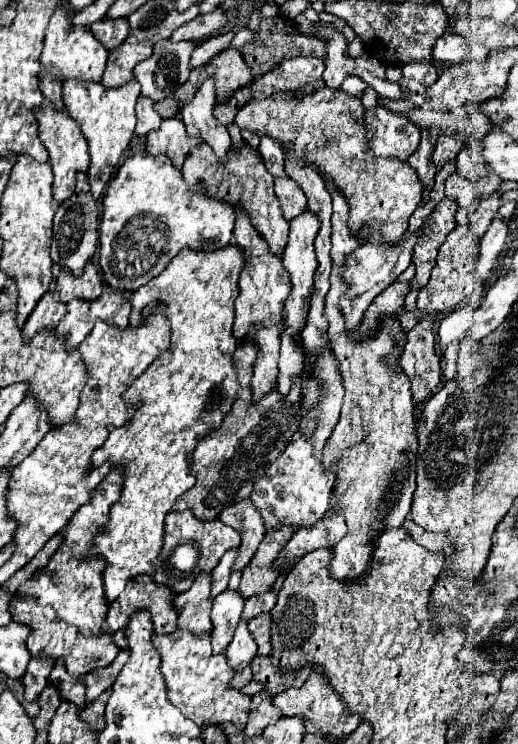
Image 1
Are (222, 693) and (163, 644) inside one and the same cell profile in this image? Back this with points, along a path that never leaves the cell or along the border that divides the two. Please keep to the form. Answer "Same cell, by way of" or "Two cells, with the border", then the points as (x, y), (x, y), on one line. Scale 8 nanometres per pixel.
Same cell, by way of (219, 689), (195, 683)

